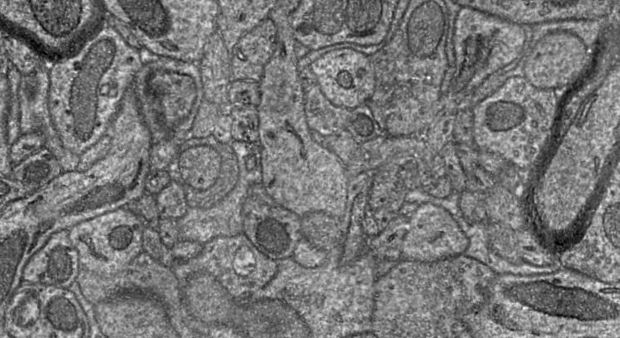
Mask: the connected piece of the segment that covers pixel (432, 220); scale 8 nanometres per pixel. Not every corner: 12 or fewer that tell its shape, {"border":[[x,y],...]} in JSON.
{"border":[[430,202],[410,215],[402,259],[439,261],[462,254],[468,237]]}

